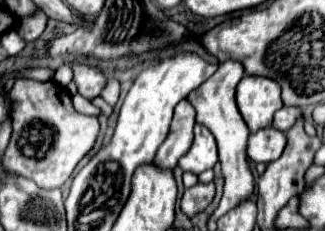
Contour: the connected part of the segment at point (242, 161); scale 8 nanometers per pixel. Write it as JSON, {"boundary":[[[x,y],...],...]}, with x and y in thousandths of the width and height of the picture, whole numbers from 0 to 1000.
{"boundary":[[[689,264],[689,273],[677,273],[671,307],[634,359],[622,359],[609,385],[597,385],[578,411],[578,437],[603,472],[603,532],[640,550],[671,619],[689,827],[683,827],[683,861],[677,861],[677,887],[665,896],[658,931],[702,922],[708,905],[732,896],[732,879],[763,870],[769,844],[782,835],[782,766],[775,766],[775,740],[763,714],[763,671],[757,671],[757,610],[769,593],[769,567],[726,463],[726,437],[720,437],[726,368],[745,333],[751,333],[751,299],[732,264]]]}

